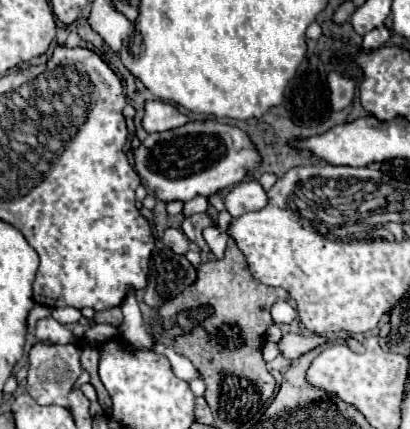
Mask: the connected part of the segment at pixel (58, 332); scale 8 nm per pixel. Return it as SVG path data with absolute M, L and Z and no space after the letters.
M51 316L41 318L35 324L35 336L41 342L49 342L49 344L77 344L79 342L79 338L71 330L67 330L63 324L53 320Z

